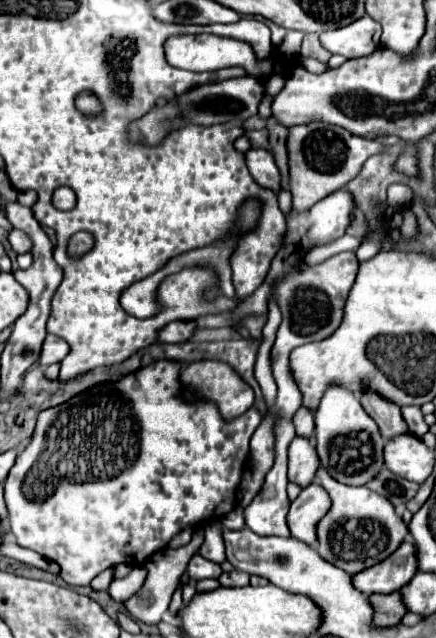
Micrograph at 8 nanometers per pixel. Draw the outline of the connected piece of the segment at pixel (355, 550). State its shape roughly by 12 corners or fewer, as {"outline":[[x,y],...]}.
{"outline":[[318,470],[330,512],[318,552],[348,574],[408,536],[390,500]]}

